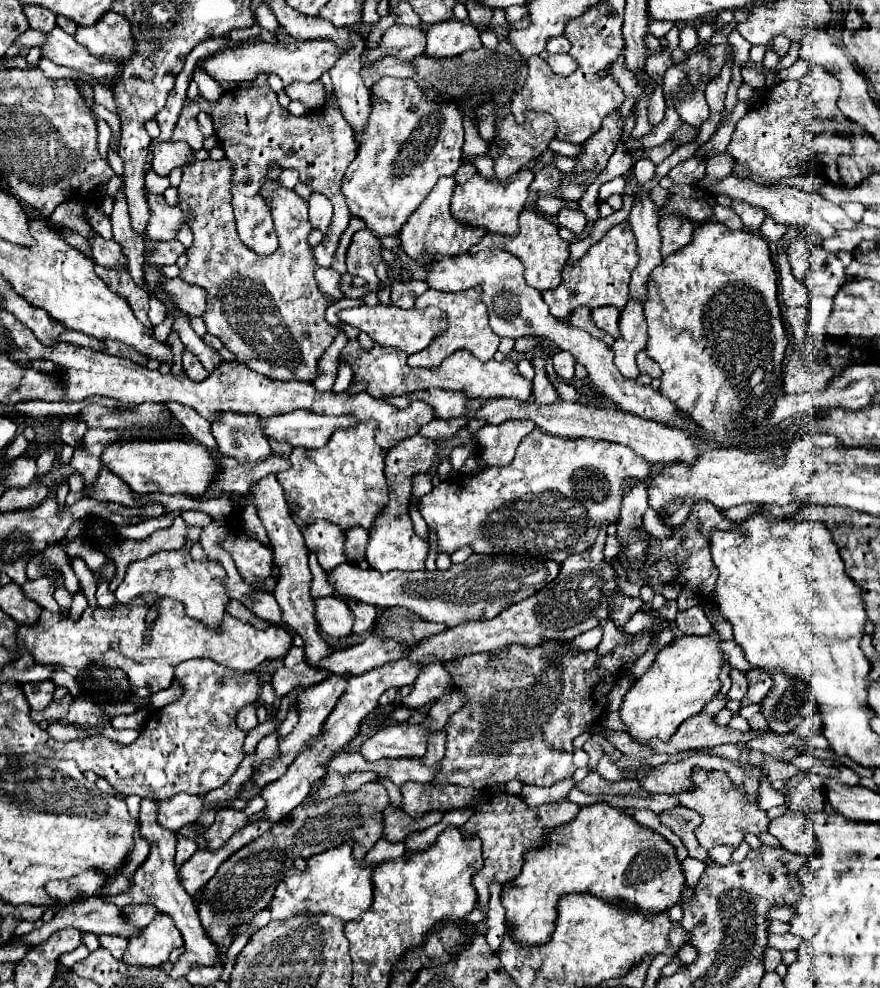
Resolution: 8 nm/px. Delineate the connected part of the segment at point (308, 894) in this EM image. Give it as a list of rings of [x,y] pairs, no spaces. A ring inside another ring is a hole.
[[[344,843],[340,847],[310,857],[308,869],[302,873],[292,867],[278,883],[276,893],[268,903],[268,909],[272,913],[272,921],[286,921],[288,917],[294,915],[328,913],[348,923],[360,919],[360,915],[370,905],[372,905],[372,865],[358,863],[352,857],[352,843]]]

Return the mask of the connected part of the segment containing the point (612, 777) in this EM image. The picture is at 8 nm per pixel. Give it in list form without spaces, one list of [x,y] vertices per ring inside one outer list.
[[[602,757],[602,759],[600,759],[600,763],[598,763],[598,773],[600,773],[604,779],[608,779],[608,781],[620,781],[620,779],[624,777],[624,775],[620,773],[618,765],[612,763],[608,757]]]

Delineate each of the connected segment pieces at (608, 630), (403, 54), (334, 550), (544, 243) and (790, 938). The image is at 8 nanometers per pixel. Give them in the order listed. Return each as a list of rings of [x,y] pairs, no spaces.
[[[602,621],[602,623],[598,623],[600,627],[602,627],[602,633],[604,633],[604,637],[602,637],[602,643],[600,643],[600,653],[604,655],[606,651],[610,653],[614,647],[618,647],[618,643],[626,643],[626,635],[622,633],[620,635],[620,631],[616,629],[616,625],[612,623],[612,621]]]
[[[392,25],[376,45],[376,49],[364,49],[362,59],[368,61],[380,61],[384,57],[396,57],[400,61],[410,61],[418,53],[424,53],[426,49],[426,33],[416,27],[406,25]]]
[[[314,521],[312,525],[302,525],[300,531],[304,535],[304,543],[308,545],[308,551],[316,551],[318,563],[322,567],[338,567],[338,565],[346,563],[346,557],[344,557],[344,531],[342,529],[338,529],[336,525],[332,525],[328,521]]]
[[[524,209],[518,219],[520,219],[520,233],[518,233],[518,235],[510,237],[510,235],[486,233],[486,235],[480,239],[480,243],[470,249],[470,253],[478,253],[478,251],[488,249],[488,247],[510,251],[512,255],[516,255],[516,257],[524,263],[524,267],[526,267],[526,271],[524,271],[526,283],[528,283],[530,287],[538,289],[538,291],[548,291],[548,289],[556,287],[556,285],[562,281],[560,273],[562,273],[562,267],[564,267],[564,263],[566,263],[566,259],[568,259],[570,243],[566,243],[566,241],[558,235],[558,225],[554,225],[554,223],[550,223],[548,219],[540,217],[536,211]]]
[[[784,933],[784,935],[770,935],[768,939],[768,945],[778,949],[778,951],[794,951],[798,947],[800,939],[792,933]]]

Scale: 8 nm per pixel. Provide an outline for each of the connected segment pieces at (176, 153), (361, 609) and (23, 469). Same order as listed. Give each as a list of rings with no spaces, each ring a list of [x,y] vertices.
[[[166,141],[166,143],[154,145],[152,169],[158,175],[168,175],[176,167],[186,167],[188,163],[192,163],[192,159],[194,159],[194,151],[190,149],[188,143]]]
[[[344,599],[344,601],[352,609],[352,615],[354,615],[352,633],[362,635],[362,633],[370,631],[374,627],[374,621],[376,621],[376,613],[378,613],[376,607],[364,605],[364,603],[358,603],[358,601],[348,601],[348,599]]]
[[[18,457],[14,463],[6,467],[6,487],[22,487],[28,485],[28,481],[34,479],[36,463],[32,457]]]

